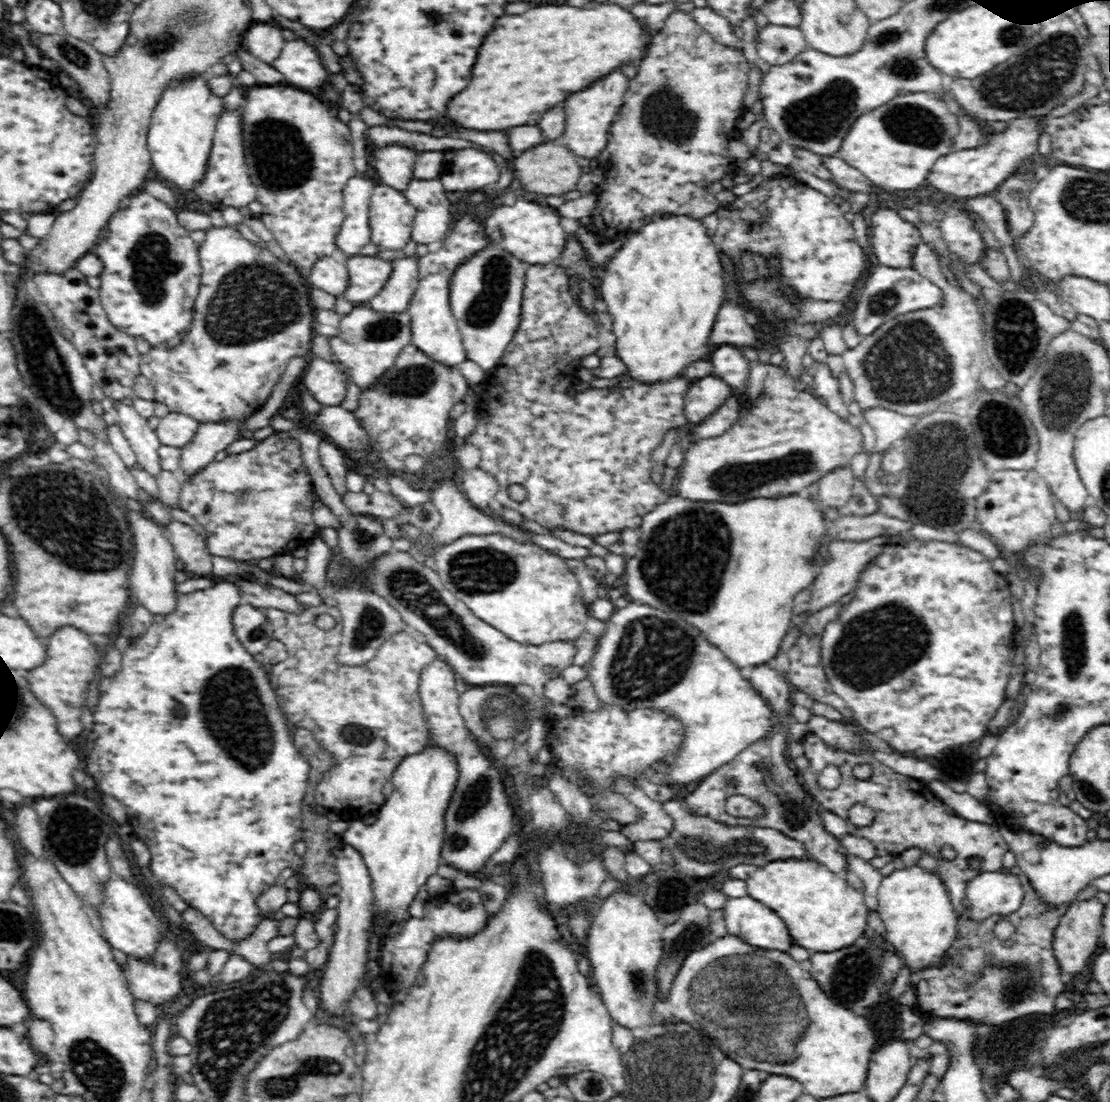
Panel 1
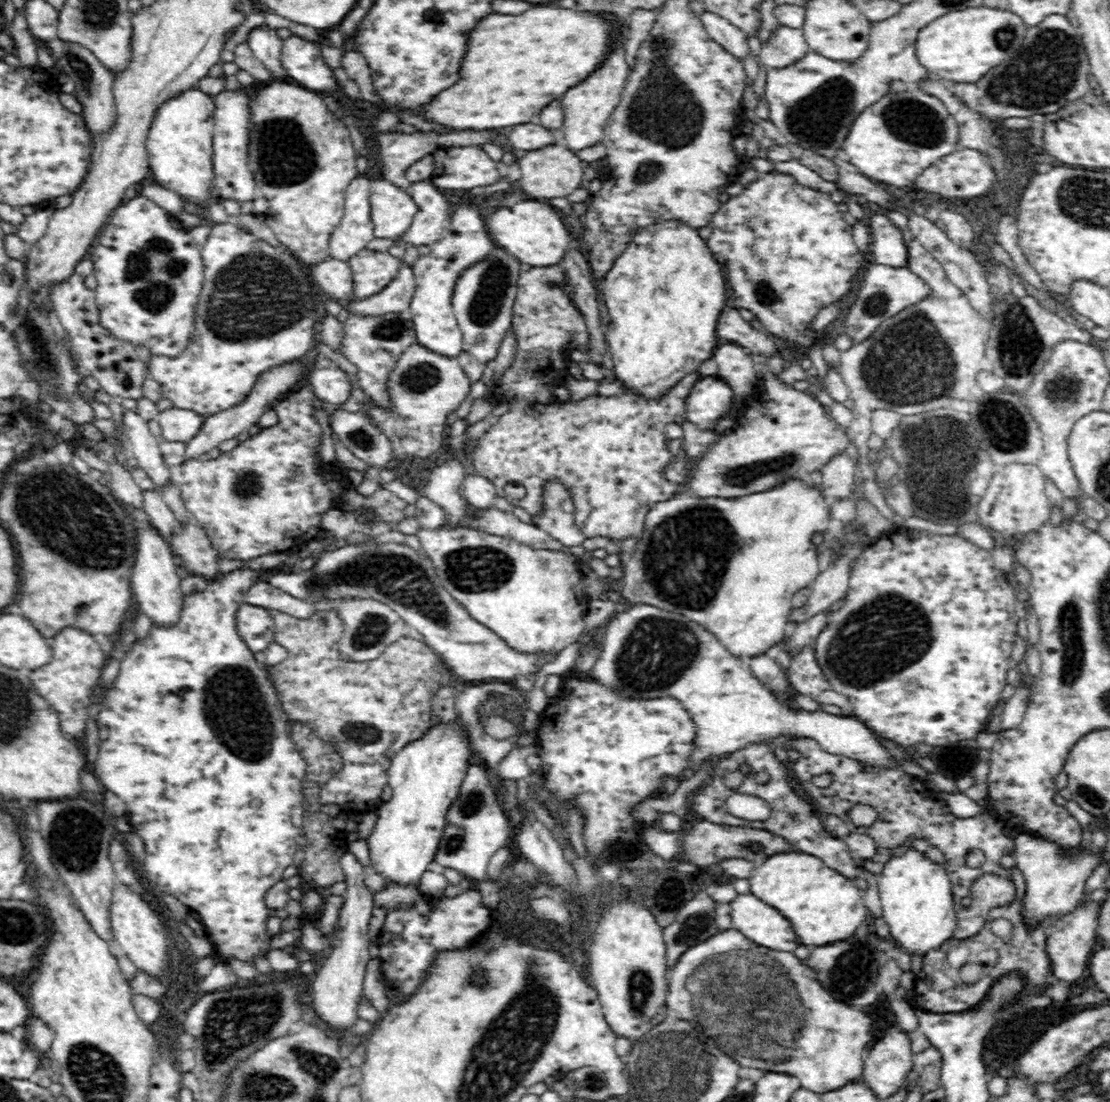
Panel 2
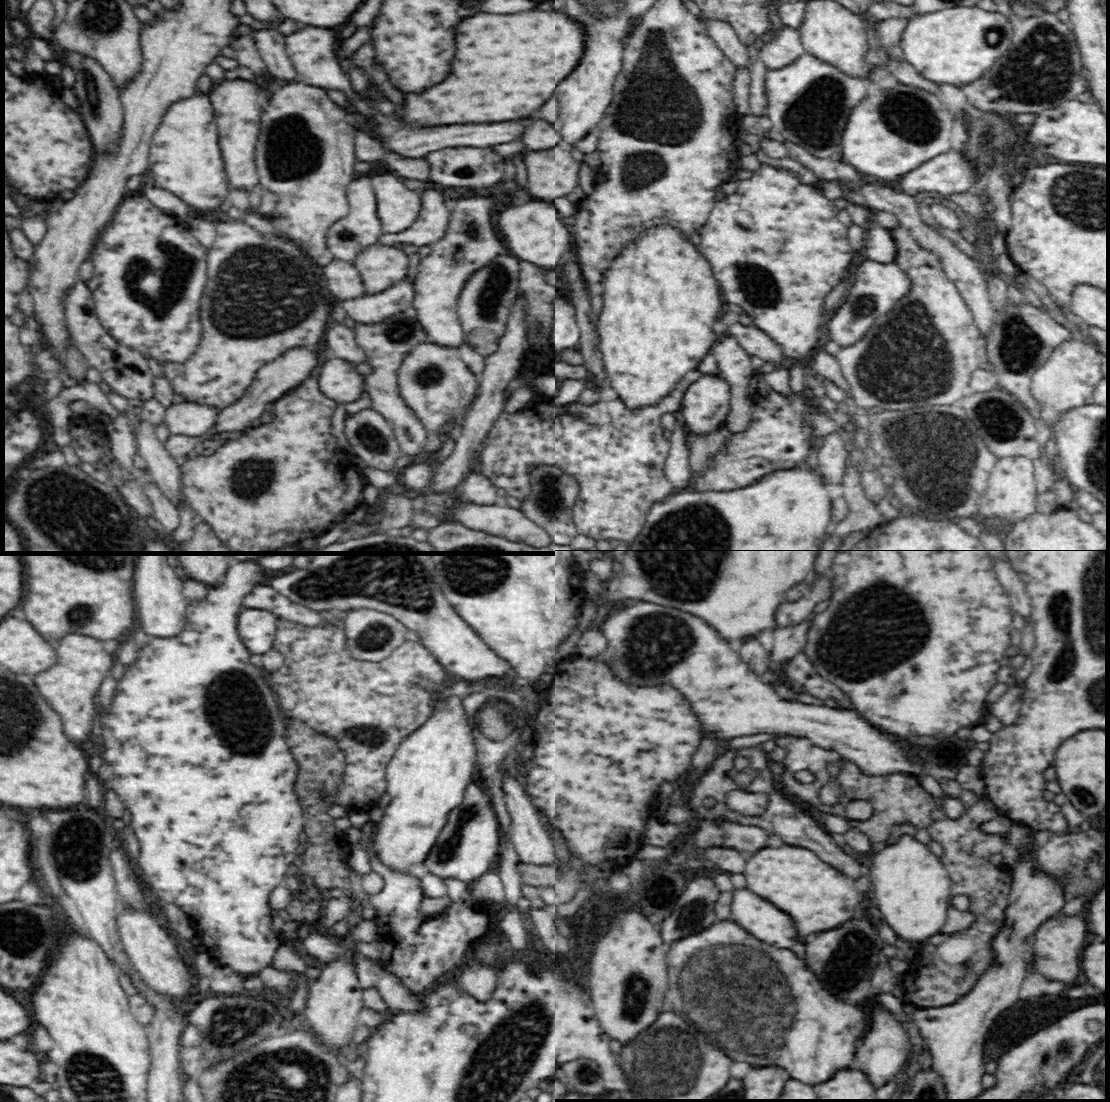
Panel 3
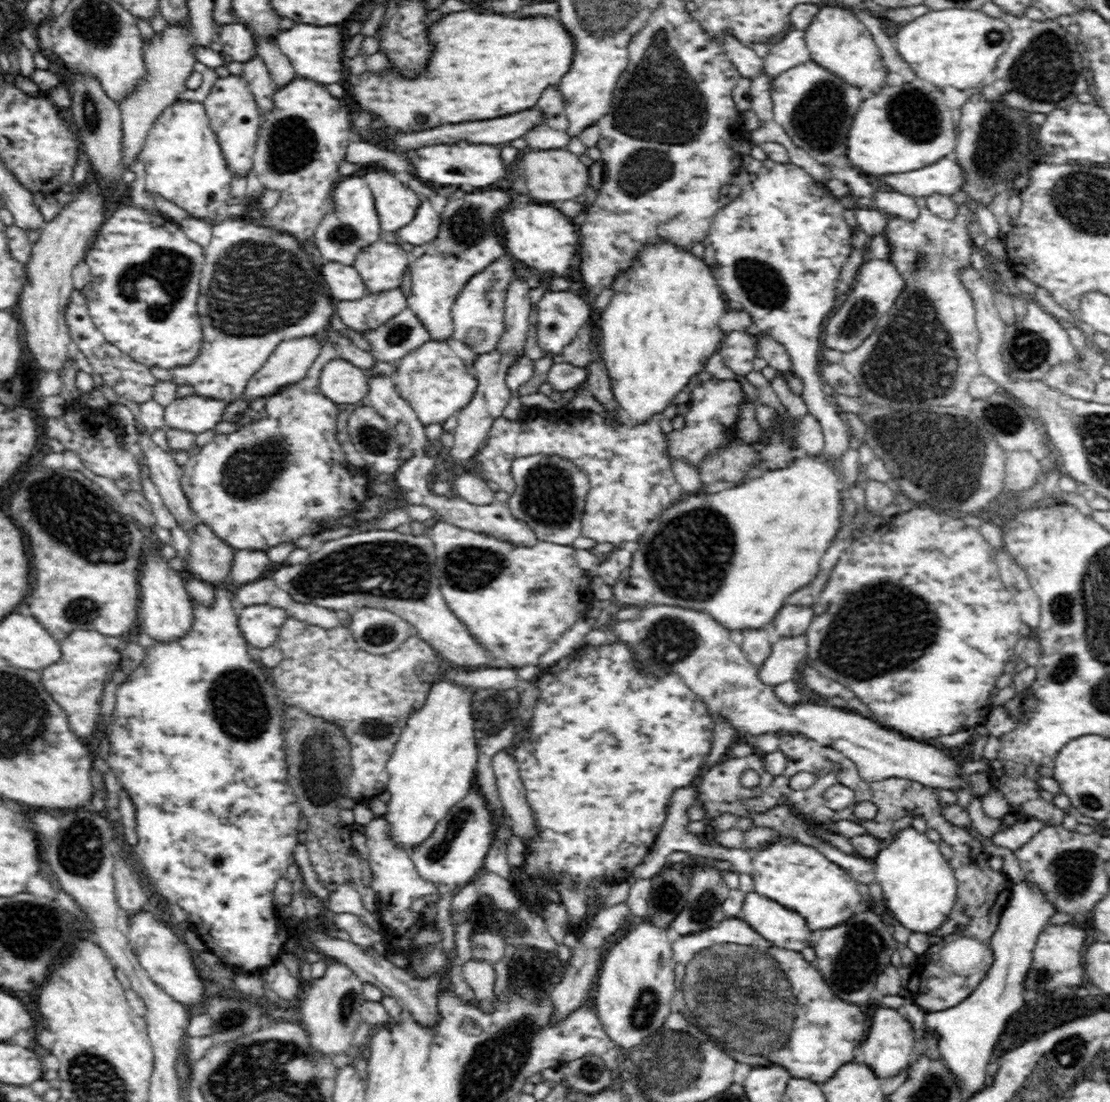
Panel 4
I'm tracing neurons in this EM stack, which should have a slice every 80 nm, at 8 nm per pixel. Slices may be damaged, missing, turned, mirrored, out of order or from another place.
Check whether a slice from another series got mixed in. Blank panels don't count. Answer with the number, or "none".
none

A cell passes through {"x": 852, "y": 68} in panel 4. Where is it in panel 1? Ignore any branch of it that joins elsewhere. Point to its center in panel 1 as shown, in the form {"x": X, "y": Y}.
{"x": 832, "y": 21}

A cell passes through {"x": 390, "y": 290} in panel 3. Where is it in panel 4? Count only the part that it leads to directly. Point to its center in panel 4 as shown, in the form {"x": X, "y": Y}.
{"x": 371, "y": 312}

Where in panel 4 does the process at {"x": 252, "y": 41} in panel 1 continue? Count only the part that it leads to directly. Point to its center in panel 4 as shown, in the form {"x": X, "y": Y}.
{"x": 268, "y": 50}

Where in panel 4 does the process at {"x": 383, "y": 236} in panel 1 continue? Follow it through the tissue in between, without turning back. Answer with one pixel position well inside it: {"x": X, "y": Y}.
{"x": 396, "y": 205}

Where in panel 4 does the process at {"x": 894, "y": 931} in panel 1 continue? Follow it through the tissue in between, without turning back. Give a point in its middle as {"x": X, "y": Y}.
{"x": 920, "y": 890}

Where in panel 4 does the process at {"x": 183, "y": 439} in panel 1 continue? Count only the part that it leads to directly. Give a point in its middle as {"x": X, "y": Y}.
{"x": 196, "y": 416}

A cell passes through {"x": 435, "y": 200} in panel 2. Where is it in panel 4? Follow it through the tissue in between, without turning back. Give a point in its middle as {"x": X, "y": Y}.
{"x": 426, "y": 226}

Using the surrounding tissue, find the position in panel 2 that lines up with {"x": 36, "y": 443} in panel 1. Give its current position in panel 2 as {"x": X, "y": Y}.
{"x": 36, "y": 443}

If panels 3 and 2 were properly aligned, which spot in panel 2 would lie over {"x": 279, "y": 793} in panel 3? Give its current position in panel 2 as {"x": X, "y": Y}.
{"x": 280, "y": 789}

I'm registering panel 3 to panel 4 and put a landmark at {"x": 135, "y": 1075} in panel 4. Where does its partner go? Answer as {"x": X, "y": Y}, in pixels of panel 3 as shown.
{"x": 134, "y": 1079}

